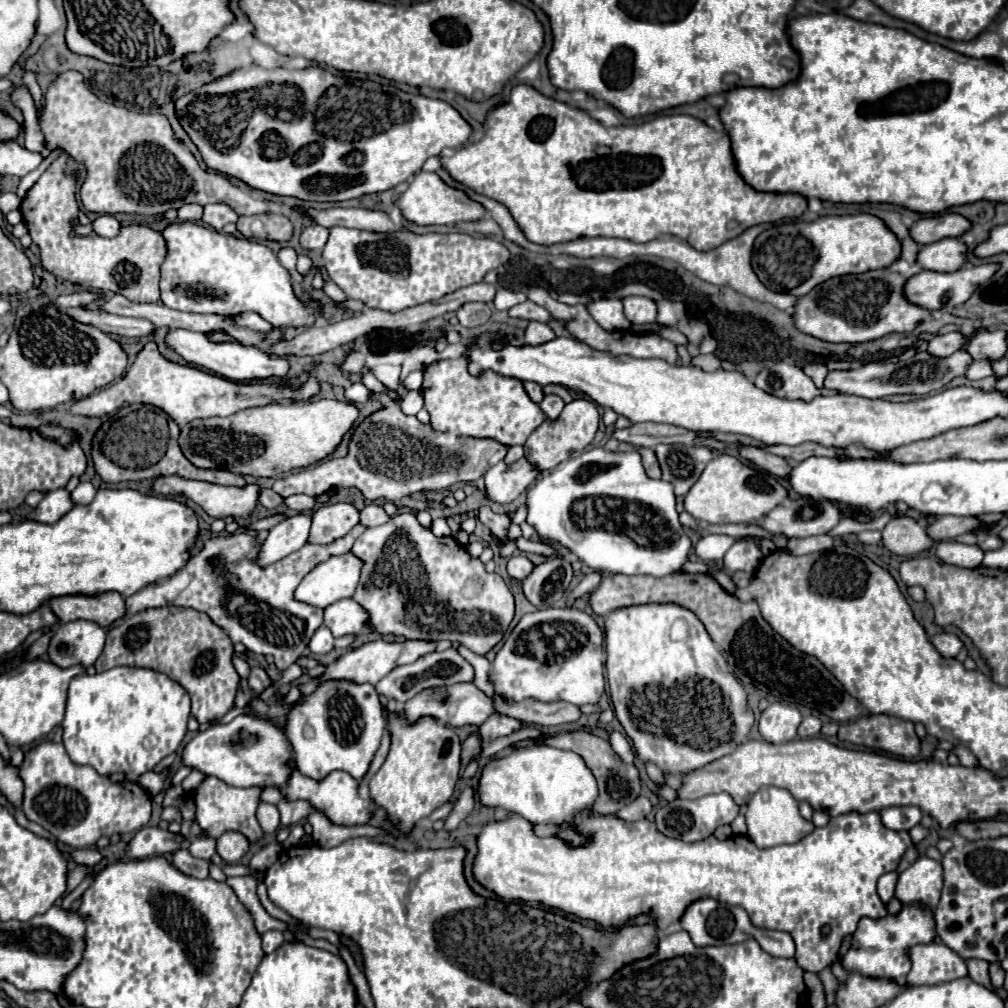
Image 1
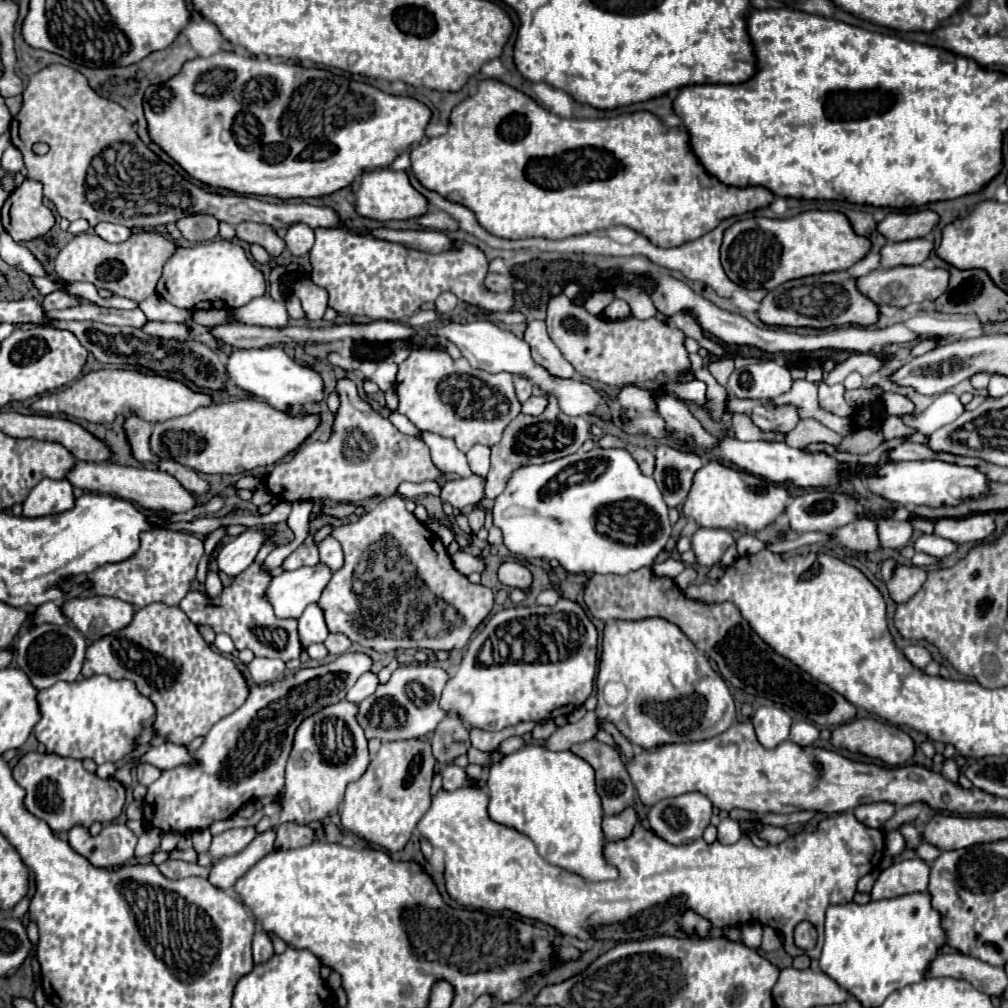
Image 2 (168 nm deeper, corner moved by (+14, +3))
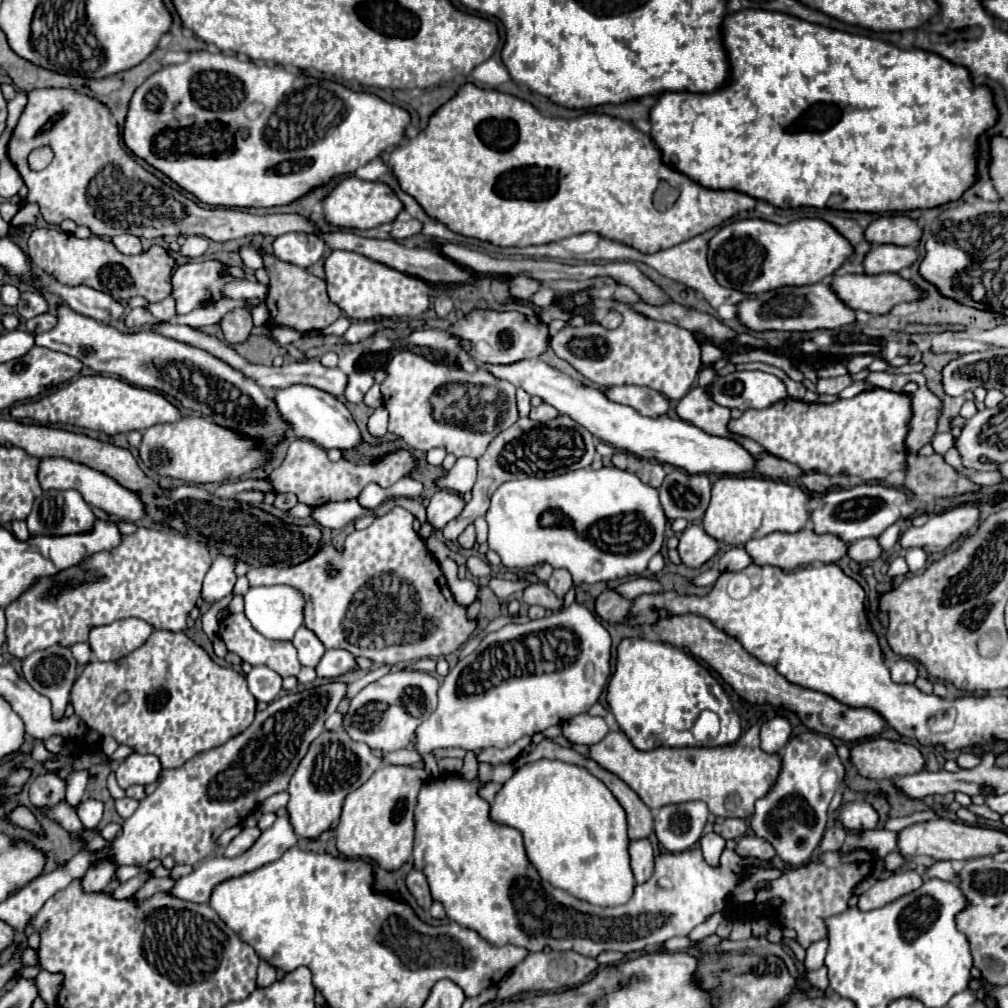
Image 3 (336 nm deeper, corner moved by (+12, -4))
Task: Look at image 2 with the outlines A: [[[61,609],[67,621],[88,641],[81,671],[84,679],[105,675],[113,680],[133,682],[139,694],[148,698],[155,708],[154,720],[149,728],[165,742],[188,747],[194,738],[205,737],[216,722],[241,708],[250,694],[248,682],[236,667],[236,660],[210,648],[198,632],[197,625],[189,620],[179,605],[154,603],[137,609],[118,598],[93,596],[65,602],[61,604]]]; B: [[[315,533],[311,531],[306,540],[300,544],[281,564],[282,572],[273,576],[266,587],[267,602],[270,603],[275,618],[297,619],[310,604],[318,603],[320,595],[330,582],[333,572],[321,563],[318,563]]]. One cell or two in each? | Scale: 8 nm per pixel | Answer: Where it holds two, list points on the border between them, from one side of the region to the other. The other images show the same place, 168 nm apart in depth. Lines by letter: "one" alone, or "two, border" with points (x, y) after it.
A: two, border (137, 609), (130, 623), (100, 639), (88, 642)
B: two, border (317, 562), (298, 569), (283, 571)

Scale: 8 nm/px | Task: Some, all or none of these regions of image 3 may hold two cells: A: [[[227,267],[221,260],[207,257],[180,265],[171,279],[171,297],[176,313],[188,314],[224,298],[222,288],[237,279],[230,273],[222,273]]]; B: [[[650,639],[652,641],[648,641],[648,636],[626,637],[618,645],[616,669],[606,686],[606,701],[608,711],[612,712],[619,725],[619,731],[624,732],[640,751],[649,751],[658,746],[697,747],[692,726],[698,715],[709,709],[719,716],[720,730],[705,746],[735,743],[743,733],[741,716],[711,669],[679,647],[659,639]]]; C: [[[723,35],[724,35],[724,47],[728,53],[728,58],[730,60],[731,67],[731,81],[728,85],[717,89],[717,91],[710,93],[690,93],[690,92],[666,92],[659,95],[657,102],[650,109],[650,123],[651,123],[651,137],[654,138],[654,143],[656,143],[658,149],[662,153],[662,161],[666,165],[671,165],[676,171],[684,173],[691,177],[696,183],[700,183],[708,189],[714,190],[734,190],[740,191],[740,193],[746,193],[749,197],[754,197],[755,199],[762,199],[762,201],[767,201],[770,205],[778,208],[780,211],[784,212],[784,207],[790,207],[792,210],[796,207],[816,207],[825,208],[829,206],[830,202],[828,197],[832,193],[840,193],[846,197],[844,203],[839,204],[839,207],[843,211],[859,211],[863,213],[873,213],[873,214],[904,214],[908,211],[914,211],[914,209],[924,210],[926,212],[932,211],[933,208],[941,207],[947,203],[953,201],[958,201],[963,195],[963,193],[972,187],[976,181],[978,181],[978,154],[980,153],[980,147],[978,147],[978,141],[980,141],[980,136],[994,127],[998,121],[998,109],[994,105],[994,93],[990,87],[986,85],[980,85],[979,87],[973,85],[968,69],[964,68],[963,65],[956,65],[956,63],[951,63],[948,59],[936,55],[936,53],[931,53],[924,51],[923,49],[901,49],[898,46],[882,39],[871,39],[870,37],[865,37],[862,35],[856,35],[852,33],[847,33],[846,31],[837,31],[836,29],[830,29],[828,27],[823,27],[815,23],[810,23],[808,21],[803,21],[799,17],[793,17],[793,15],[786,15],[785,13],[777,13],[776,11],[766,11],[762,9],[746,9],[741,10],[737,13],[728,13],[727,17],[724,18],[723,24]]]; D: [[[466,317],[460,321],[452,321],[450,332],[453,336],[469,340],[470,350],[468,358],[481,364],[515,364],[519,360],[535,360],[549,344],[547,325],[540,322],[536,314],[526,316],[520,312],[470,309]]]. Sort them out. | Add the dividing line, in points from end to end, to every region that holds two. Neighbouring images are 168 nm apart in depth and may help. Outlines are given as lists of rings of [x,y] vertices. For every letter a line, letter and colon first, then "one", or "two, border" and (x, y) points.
A: one
B: one
C: one
D: one

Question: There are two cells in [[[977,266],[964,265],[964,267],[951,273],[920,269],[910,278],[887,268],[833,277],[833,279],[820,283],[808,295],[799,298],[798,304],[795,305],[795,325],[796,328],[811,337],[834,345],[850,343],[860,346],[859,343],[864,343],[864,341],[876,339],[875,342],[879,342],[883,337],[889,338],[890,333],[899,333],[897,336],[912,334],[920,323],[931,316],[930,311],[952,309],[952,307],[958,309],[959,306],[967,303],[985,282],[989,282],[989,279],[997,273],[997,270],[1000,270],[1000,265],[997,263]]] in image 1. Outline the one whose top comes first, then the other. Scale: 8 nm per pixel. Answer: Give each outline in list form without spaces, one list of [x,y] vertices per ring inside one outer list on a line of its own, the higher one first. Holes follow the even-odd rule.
[[[997,263],[977,266],[964,265],[964,267],[951,273],[918,270],[915,275],[908,278],[907,284],[905,284],[905,294],[907,294],[908,301],[914,303],[914,305],[925,307],[929,311],[952,309],[952,307],[958,309],[959,306],[967,303],[985,282],[989,282],[989,279],[997,273],[997,270],[1000,270],[1000,265]]]
[[[875,269],[866,273],[849,274],[828,279],[824,283],[812,289],[812,292],[799,298],[795,310],[795,325],[811,337],[827,341],[831,344],[850,343],[860,346],[864,341],[879,342],[881,338],[889,338],[890,333],[899,333],[897,336],[912,334],[920,323],[930,317],[930,311],[920,305],[914,305],[908,301],[905,294],[905,284],[908,278],[902,273],[890,271],[890,269]]]

